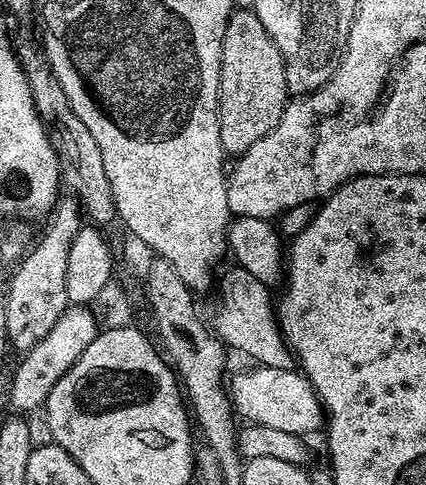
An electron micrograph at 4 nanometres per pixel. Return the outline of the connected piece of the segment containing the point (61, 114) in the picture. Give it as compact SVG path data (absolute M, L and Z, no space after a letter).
M25 43L22 47L20 44L16 52L35 109L57 154L60 182L64 186L66 183L69 186L66 187L68 194L80 201L84 218L90 224L105 229L109 222L117 219L117 210L115 197L111 193L111 181L107 181L107 173L103 170L103 157L99 154L99 145L95 145L95 137L91 137L91 129L87 129L87 125L83 125L83 121L79 121L79 117L71 109L67 93L63 93L63 85L59 85L55 73L50 69L44 50L38 44L36 47L33 43Z

